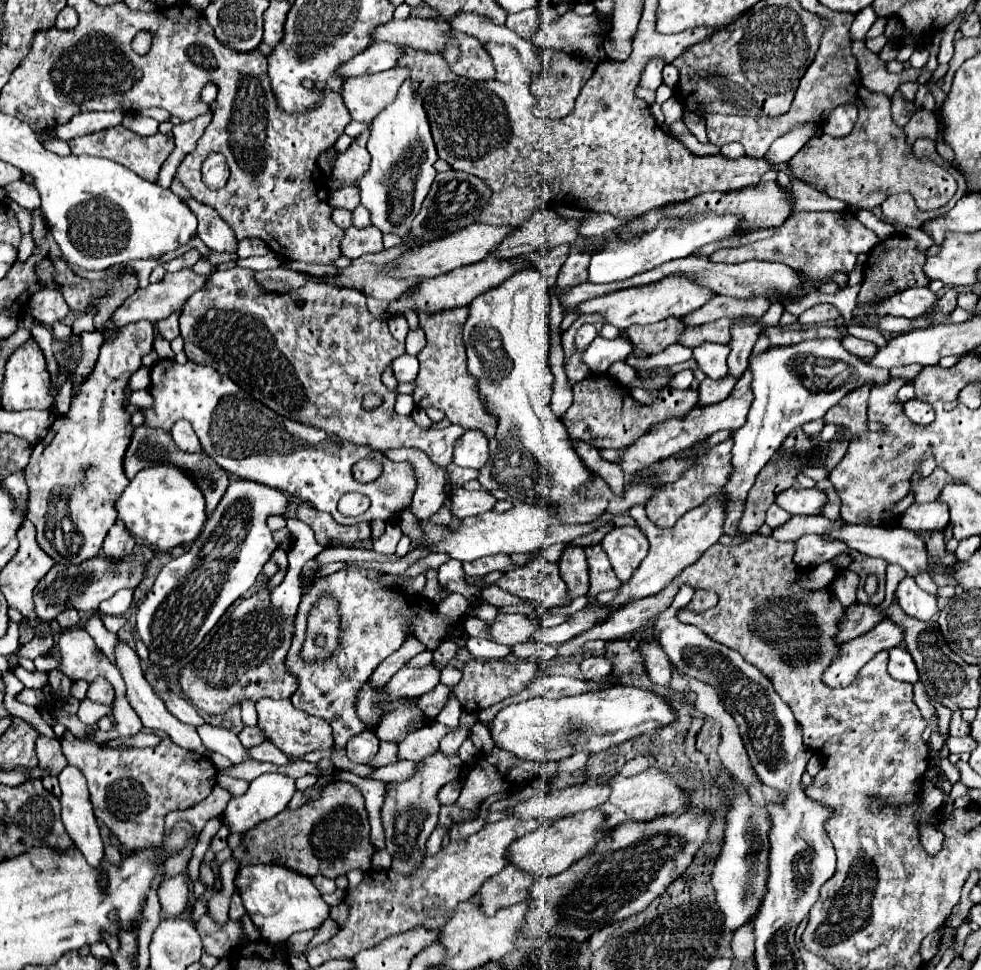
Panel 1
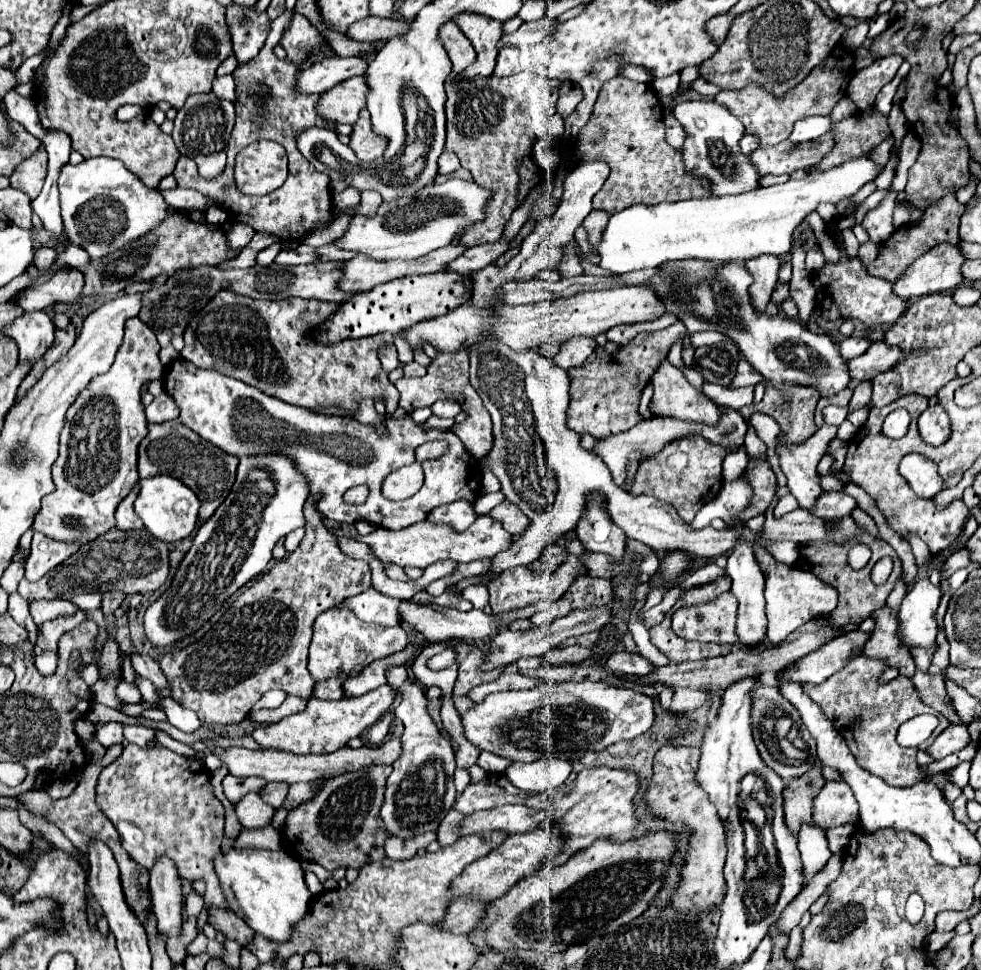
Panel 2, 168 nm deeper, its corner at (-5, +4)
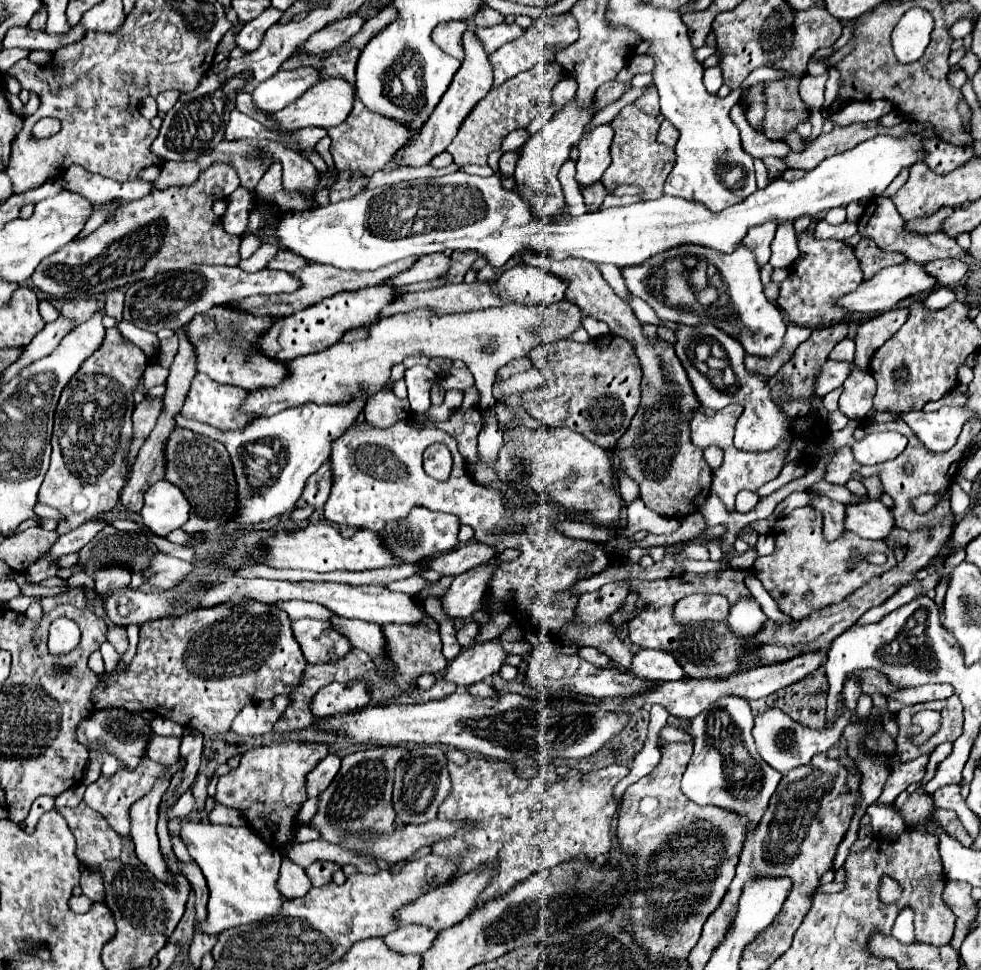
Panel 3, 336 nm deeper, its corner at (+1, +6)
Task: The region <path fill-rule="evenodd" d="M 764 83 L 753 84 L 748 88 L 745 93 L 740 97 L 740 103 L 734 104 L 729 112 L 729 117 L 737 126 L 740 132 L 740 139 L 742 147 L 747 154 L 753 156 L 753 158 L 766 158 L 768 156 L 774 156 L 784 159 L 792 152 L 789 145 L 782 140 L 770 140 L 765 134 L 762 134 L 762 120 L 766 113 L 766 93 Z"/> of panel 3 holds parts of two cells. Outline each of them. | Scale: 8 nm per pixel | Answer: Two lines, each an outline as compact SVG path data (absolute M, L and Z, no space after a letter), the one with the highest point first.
M756 83L740 97L740 104L744 107L746 119L756 132L762 132L762 120L766 113L765 89L764 83Z
M740 103L731 107L729 117L740 132L743 150L753 158L762 159L774 156L784 159L792 152L792 149L784 141L770 140L762 132L756 132L756 130L752 129L744 114L744 107Z

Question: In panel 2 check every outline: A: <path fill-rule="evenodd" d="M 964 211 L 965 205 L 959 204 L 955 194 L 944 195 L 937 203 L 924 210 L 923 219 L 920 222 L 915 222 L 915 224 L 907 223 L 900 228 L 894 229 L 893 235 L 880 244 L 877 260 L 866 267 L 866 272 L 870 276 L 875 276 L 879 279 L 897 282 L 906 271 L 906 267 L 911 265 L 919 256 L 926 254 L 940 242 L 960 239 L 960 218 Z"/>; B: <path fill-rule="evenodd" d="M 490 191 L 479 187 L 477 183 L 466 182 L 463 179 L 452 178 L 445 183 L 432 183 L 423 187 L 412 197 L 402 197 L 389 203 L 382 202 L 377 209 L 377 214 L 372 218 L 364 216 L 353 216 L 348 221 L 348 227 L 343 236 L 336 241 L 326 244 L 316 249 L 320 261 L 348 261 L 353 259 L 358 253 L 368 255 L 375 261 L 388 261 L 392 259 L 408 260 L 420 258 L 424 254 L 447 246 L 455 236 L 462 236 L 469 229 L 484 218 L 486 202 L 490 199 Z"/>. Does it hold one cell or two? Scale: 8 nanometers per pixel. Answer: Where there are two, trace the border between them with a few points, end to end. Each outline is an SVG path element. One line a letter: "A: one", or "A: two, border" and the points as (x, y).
A: one
B: two, border (336, 241), (340, 246), (354, 250), (357, 253)

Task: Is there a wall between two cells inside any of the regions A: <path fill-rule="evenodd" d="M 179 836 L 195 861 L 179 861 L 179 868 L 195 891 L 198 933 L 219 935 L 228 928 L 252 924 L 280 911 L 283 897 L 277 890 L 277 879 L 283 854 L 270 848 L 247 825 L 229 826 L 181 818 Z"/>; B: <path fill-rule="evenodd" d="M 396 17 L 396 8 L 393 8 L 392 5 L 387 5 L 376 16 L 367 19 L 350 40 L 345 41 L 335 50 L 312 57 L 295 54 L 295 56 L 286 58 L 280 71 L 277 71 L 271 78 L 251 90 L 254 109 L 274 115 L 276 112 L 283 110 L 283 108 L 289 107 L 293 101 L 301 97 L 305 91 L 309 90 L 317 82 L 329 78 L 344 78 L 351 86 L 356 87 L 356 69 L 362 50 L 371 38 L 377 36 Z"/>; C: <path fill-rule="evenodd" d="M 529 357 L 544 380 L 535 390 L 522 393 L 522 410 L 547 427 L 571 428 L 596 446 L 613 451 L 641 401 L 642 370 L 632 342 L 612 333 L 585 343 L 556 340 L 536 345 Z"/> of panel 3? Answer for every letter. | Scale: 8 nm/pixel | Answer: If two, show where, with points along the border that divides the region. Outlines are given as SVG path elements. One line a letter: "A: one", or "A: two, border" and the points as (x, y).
A: two, border (195, 861), (202, 871), (208, 889), (205, 917), (197, 924)
B: two, border (281, 69), (292, 70), (297, 67), (312, 66), (319, 72), (320, 79)
C: one

